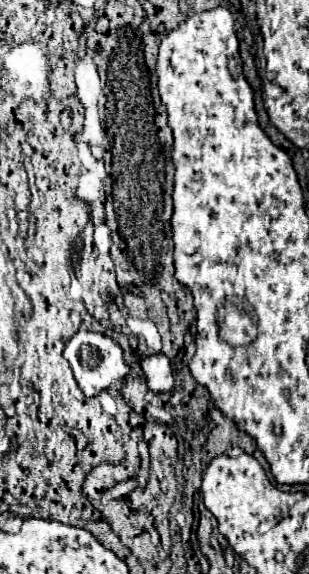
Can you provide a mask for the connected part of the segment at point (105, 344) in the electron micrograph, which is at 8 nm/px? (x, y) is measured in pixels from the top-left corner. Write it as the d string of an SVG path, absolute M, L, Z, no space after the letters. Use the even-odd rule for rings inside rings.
M86 330L76 332L66 342L62 354L64 354L66 362L70 364L80 390L88 398L98 396L102 390L108 390L112 384L118 384L120 380L124 380L126 374L128 374L128 370L130 370L128 364L126 364L126 360L124 360L122 348L112 338L108 338L108 336L100 334L100 332L86 332ZM90 362L92 362L92 368L90 368Z

